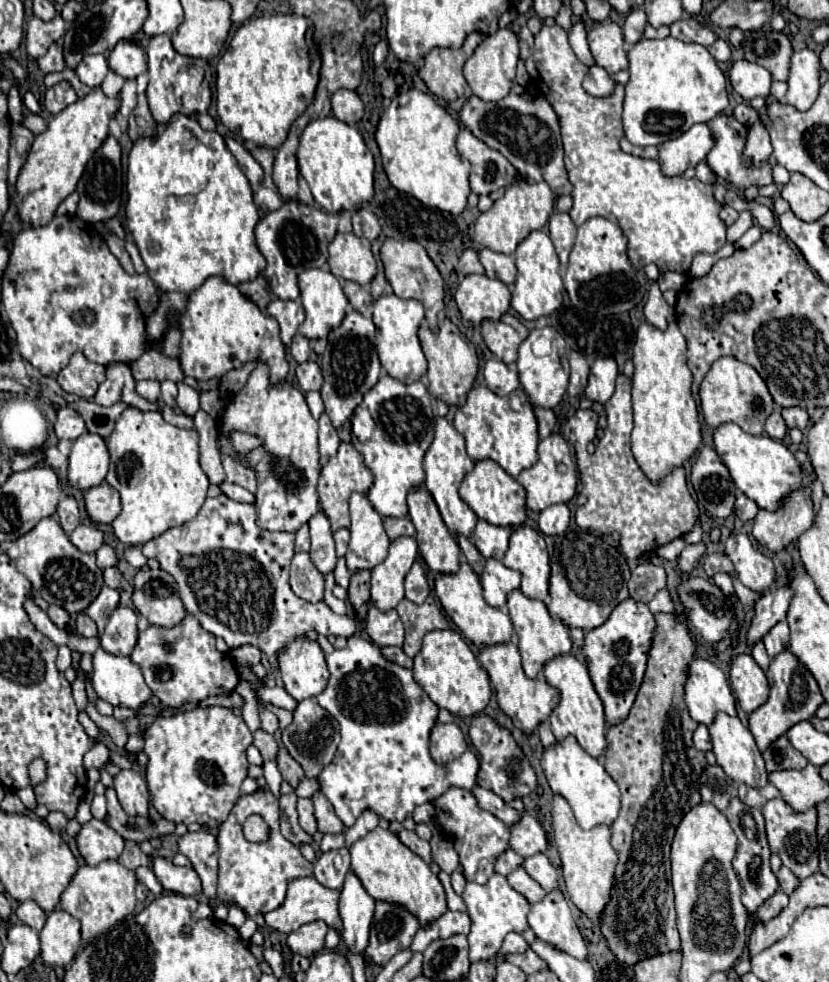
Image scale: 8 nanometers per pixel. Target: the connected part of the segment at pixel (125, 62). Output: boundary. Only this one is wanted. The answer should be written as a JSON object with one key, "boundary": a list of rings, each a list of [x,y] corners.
{"boundary":[[[121,40],[109,54],[109,66],[123,78],[137,78],[147,72],[143,48],[133,40]]]}

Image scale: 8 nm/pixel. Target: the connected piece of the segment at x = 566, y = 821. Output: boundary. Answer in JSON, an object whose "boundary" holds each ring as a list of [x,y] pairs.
{"boundary":[[[559,794],[553,796],[551,820],[553,820],[551,826],[555,830],[555,844],[557,844],[557,850],[561,856],[561,872],[565,878],[569,898],[593,922],[599,922],[601,912],[611,896],[613,874],[615,874],[615,866],[617,866],[617,854],[611,848],[611,828],[597,826],[591,830],[581,830],[567,800]]]}

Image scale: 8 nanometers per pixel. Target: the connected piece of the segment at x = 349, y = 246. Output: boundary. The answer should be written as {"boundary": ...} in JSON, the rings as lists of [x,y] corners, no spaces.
{"boundary":[[[335,234],[329,244],[327,262],[337,278],[351,280],[361,286],[369,284],[377,274],[377,262],[371,248],[365,246],[355,234]]]}

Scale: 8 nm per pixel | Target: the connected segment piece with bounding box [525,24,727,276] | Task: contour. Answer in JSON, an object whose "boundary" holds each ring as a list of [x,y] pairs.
{"boundary":[[[543,26],[541,32],[535,36],[533,54],[525,62],[531,80],[549,100],[553,110],[561,118],[561,138],[565,146],[565,166],[569,172],[569,180],[573,184],[573,208],[569,212],[571,220],[581,226],[585,220],[593,216],[603,216],[611,222],[617,222],[627,236],[627,256],[635,268],[643,268],[647,264],[657,264],[659,272],[679,272],[689,276],[691,260],[695,254],[715,254],[727,242],[727,226],[719,218],[719,210],[723,208],[721,202],[713,196],[713,184],[705,184],[697,178],[685,180],[683,176],[665,176],[661,174],[661,166],[657,160],[645,160],[631,154],[625,154],[619,148],[619,138],[623,138],[621,126],[621,108],[623,108],[623,86],[617,84],[615,92],[609,98],[593,98],[581,86],[587,66],[577,60],[571,44],[569,44],[569,30],[561,26]]]}

